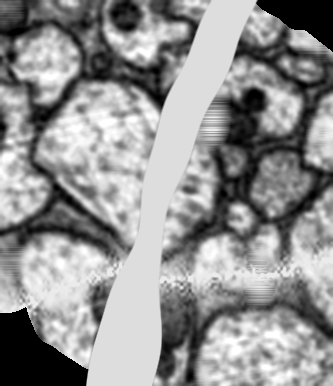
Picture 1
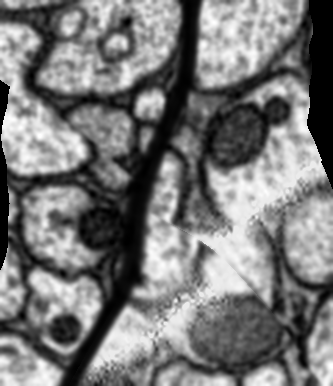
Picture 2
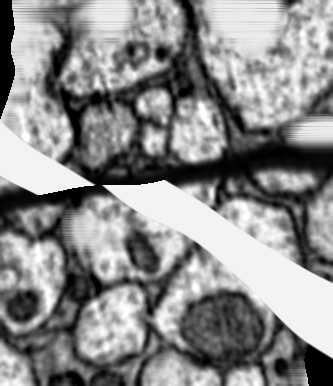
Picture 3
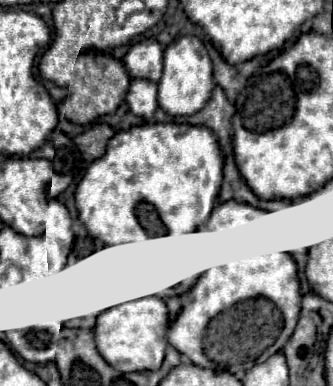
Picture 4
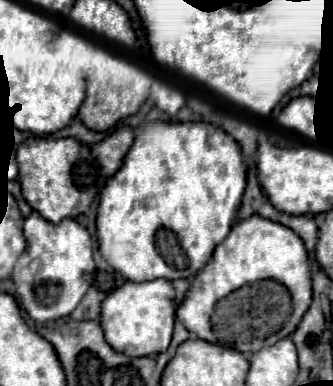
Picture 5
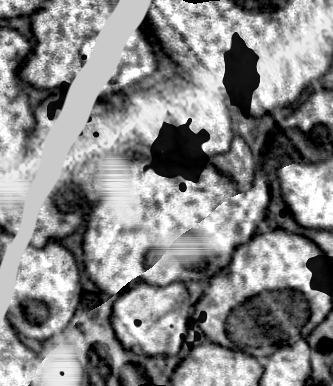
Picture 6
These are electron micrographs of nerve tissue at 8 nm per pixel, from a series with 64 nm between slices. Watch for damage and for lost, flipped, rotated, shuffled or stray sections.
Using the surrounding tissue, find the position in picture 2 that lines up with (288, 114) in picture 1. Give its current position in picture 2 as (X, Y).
(56, 195)

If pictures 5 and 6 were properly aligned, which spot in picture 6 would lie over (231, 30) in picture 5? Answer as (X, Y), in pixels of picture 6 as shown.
(245, 31)

